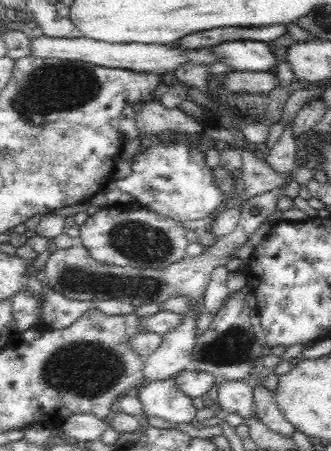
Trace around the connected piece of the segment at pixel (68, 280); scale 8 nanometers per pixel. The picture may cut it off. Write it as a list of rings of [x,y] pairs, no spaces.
[[[280,185],[278,188],[246,200],[241,206],[240,218],[235,230],[226,236],[220,236],[213,248],[204,250],[195,257],[187,254],[180,262],[170,264],[166,268],[114,266],[96,262],[84,246],[75,243],[69,250],[58,248],[52,254],[44,256],[42,269],[46,273],[45,280],[52,289],[65,294],[70,300],[121,300],[134,306],[144,306],[144,304],[161,305],[172,297],[186,296],[203,304],[204,292],[214,268],[225,265],[229,261],[228,258],[246,244],[248,238],[265,220],[277,217],[276,204],[278,204],[278,198],[283,195],[282,190],[283,186]]]

